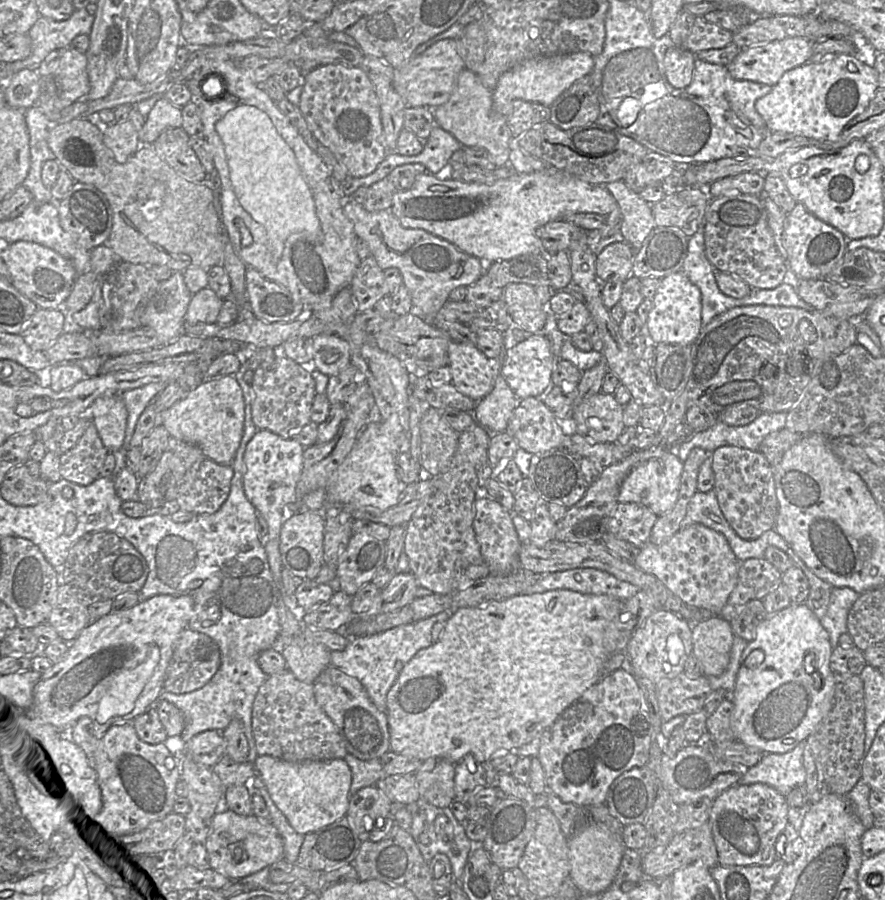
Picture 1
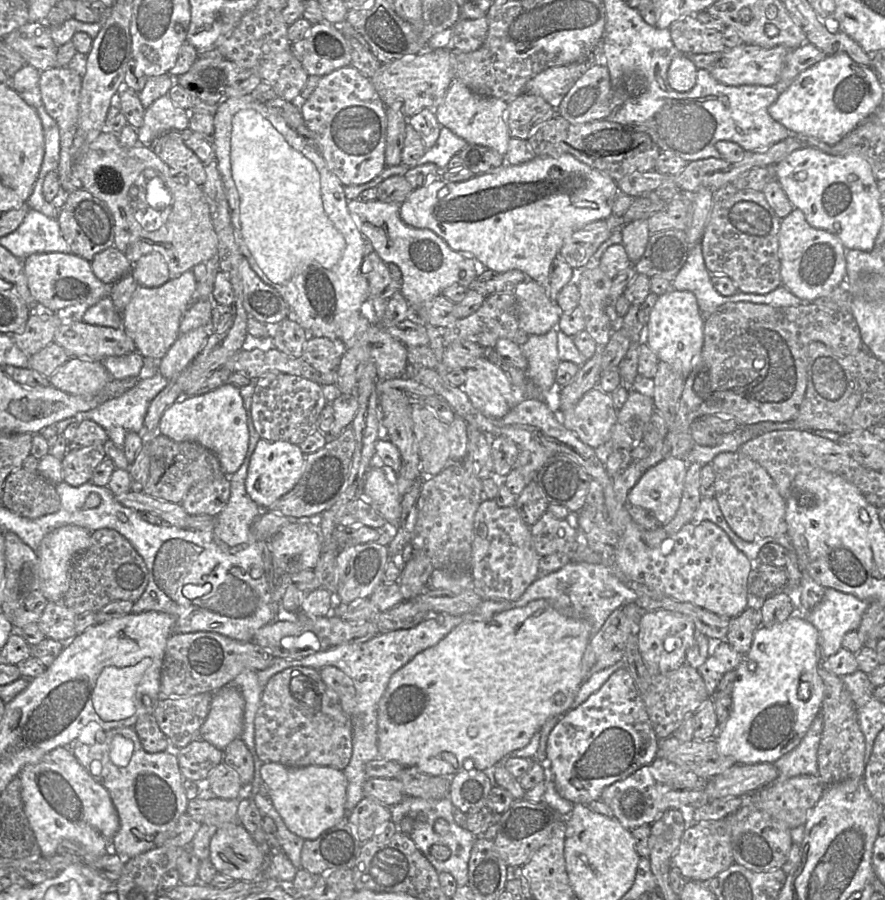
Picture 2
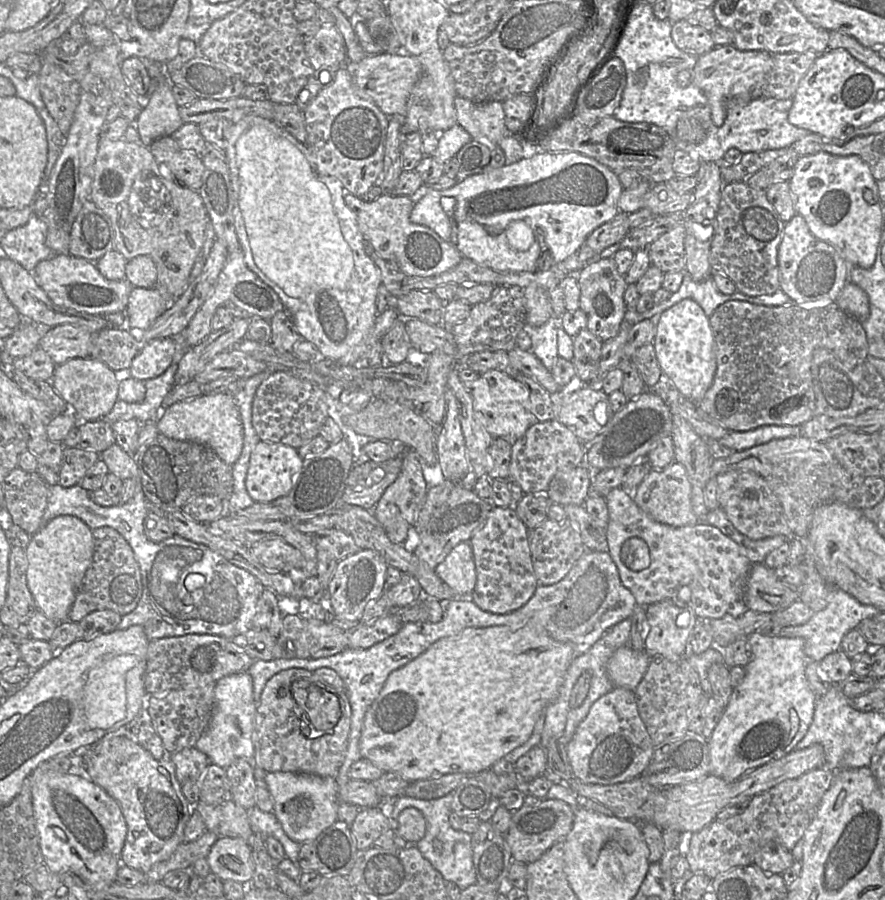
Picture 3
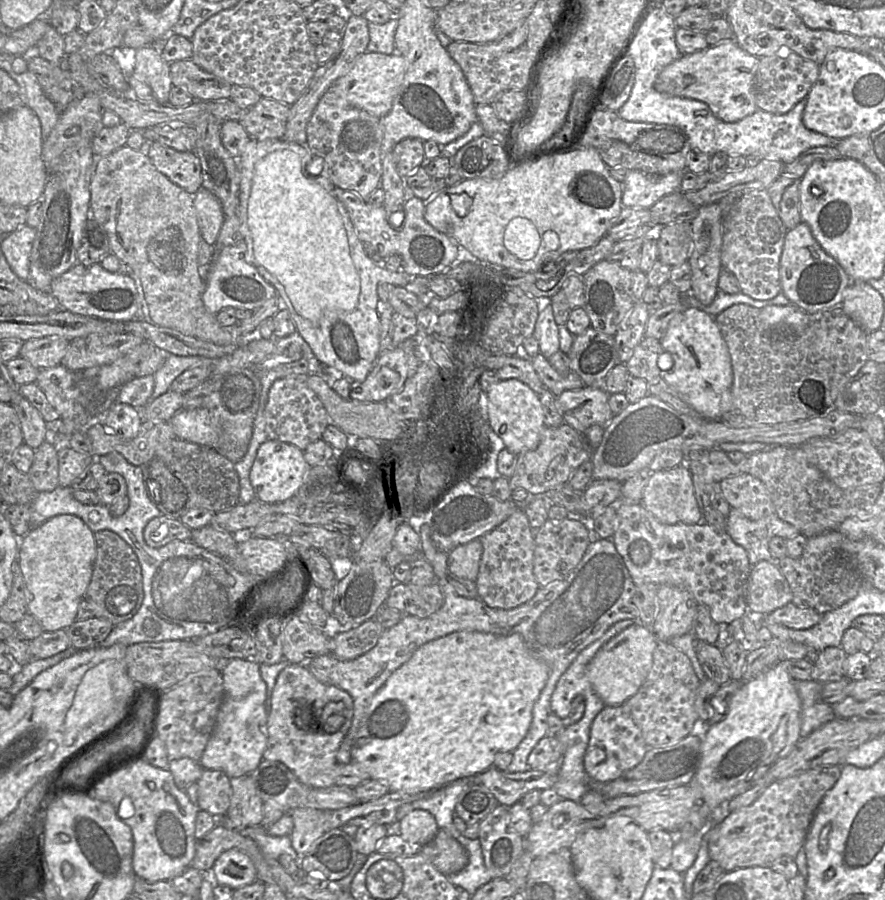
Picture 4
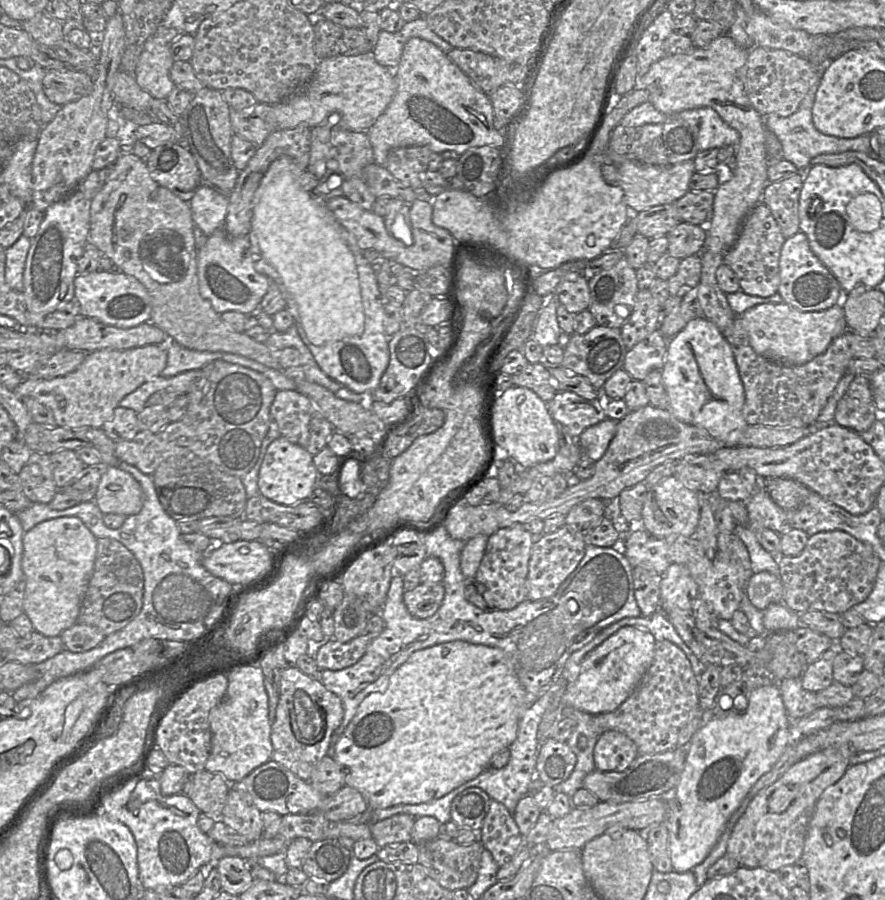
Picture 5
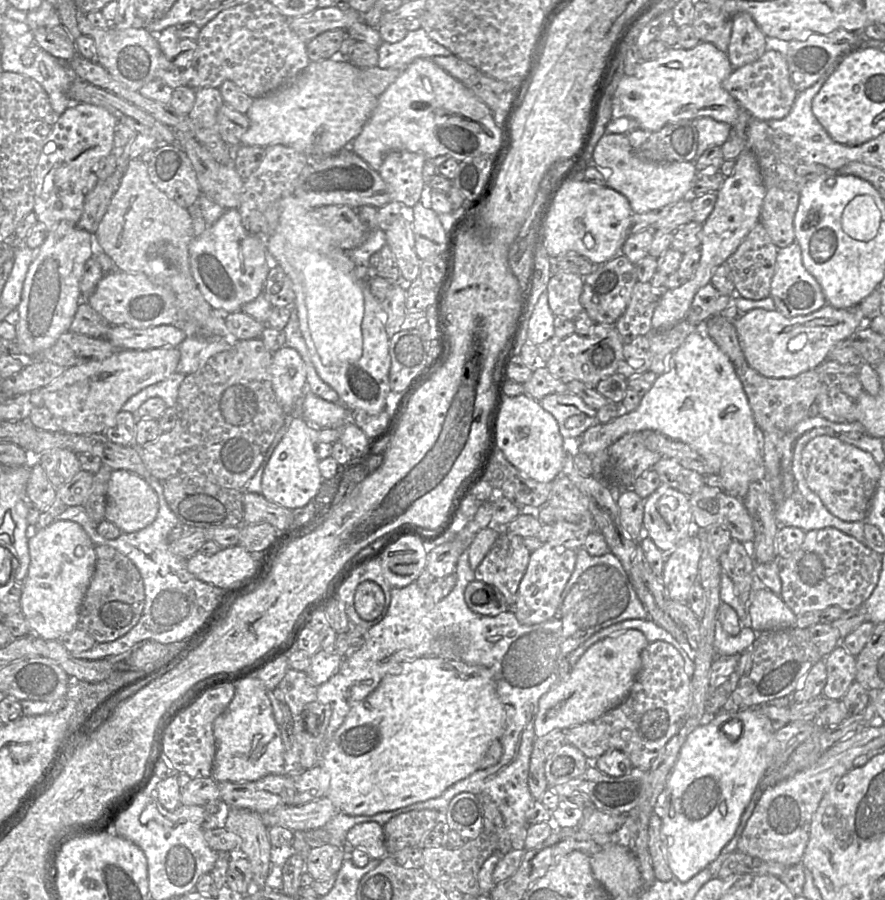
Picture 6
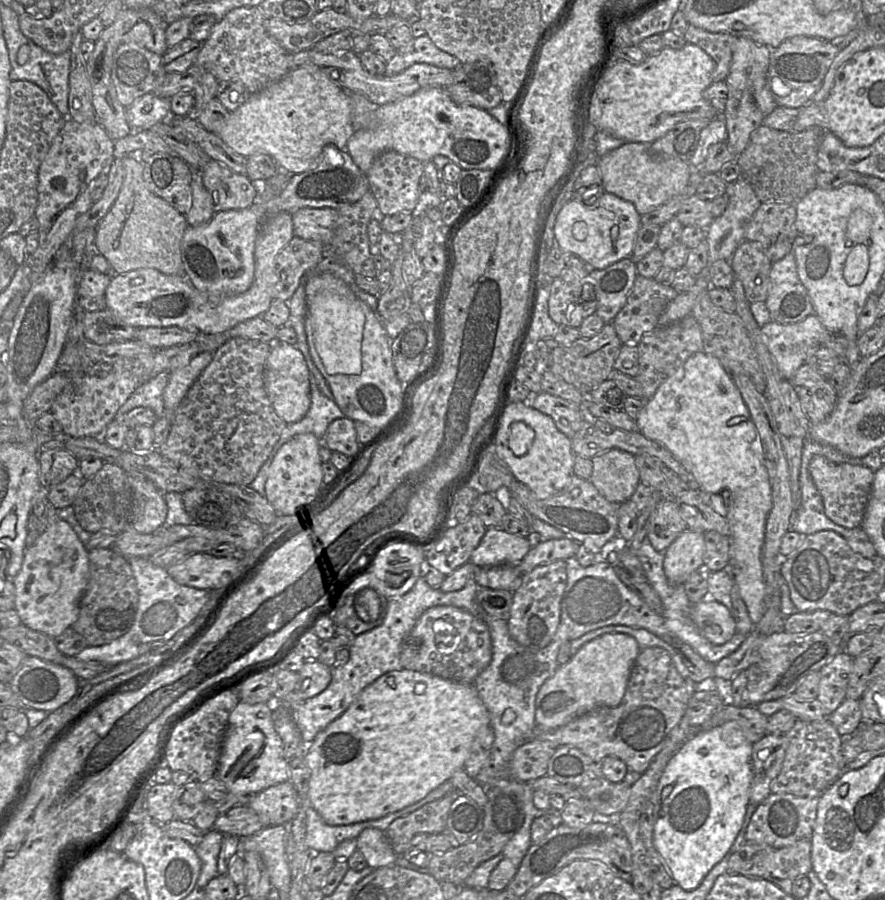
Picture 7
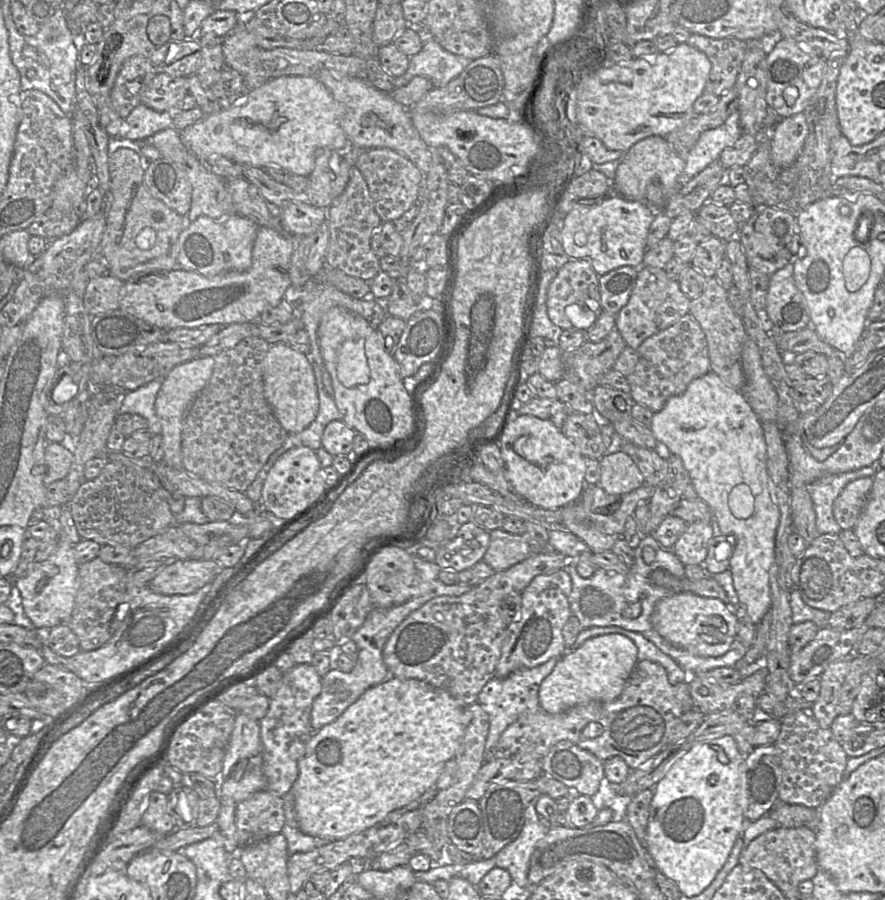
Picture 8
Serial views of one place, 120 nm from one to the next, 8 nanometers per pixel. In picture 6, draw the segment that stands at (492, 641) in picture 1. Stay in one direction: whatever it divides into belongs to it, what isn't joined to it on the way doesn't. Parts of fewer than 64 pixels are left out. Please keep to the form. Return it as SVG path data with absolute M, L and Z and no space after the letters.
M440 656L421 657L403 663L396 672L386 674L379 686L351 709L321 756L319 764L330 776L330 785L325 796L330 799L338 813L350 816L373 816L377 813L397 810L411 804L438 798L449 787L479 770L479 765L491 743L501 738L505 726L506 712L497 694L493 678L487 668L479 665L469 665L462 660L446 659Z

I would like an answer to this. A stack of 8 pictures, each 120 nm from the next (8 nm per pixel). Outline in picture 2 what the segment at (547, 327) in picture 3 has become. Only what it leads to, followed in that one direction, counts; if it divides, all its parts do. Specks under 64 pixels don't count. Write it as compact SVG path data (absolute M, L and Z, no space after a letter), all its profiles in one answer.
M557 328L542 335L528 335L528 340L521 345L521 350L528 361L524 371L526 377L541 392L546 392L556 384L556 369L559 364L557 349Z

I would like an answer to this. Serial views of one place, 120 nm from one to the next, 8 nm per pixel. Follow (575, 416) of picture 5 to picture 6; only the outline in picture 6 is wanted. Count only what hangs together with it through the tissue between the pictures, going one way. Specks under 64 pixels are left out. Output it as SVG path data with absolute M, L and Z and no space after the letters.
M549 394L539 402L557 420L560 433L568 442L577 441L588 428L598 424L597 410L575 394Z

